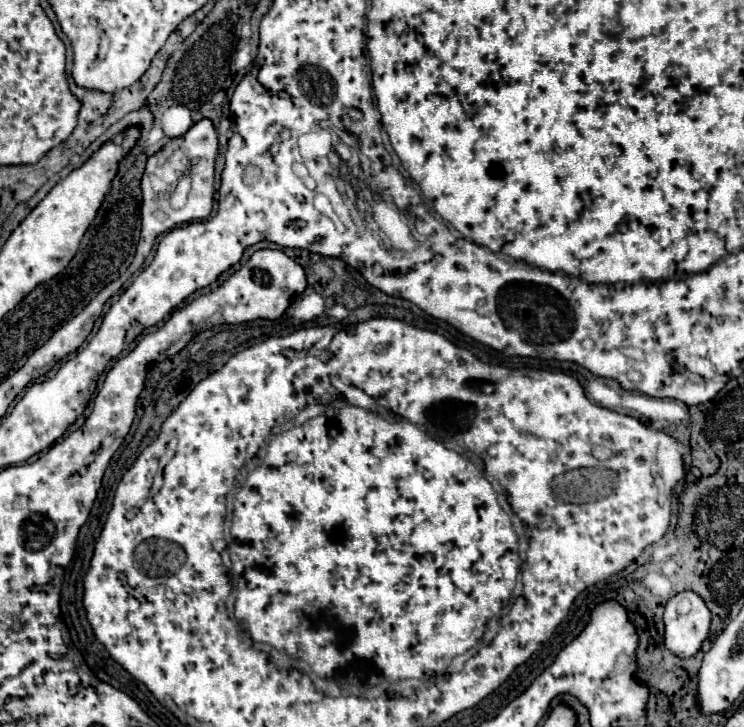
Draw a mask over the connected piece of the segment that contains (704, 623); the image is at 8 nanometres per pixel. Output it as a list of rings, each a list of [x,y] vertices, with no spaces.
[[[694,592],[676,594],[664,610],[664,644],[678,658],[698,654],[710,632],[710,612]]]

